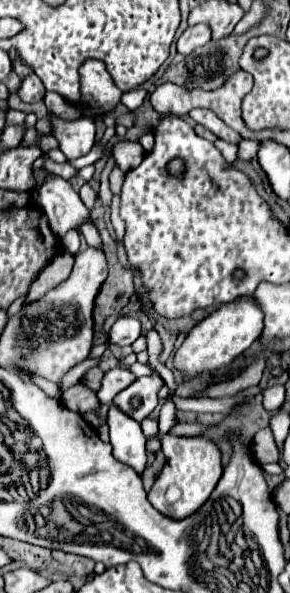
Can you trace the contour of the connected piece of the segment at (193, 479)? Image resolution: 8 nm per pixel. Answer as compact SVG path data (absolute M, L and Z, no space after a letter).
M165 434L161 438L163 454L167 458L159 478L155 480L153 488L147 494L147 500L157 508L163 516L169 516L173 520L189 518L189 514L195 514L209 498L213 488L217 486L221 478L221 454L213 442L207 438L195 436L195 438L179 438Z

